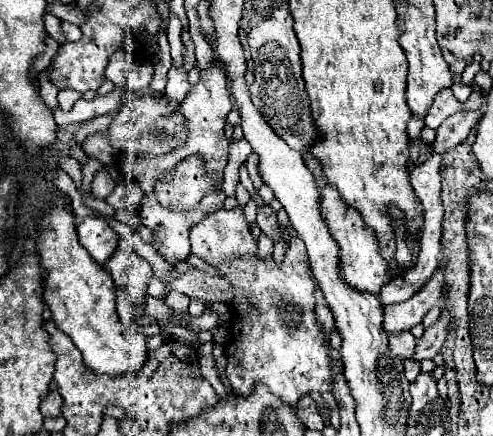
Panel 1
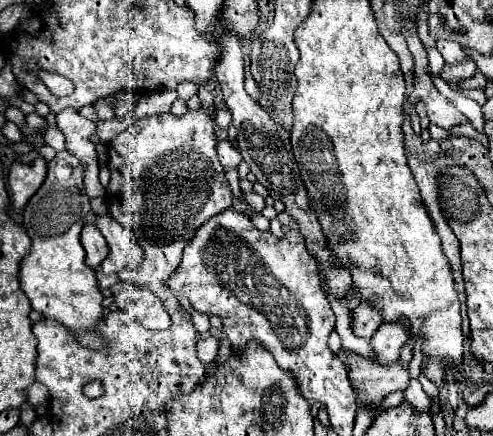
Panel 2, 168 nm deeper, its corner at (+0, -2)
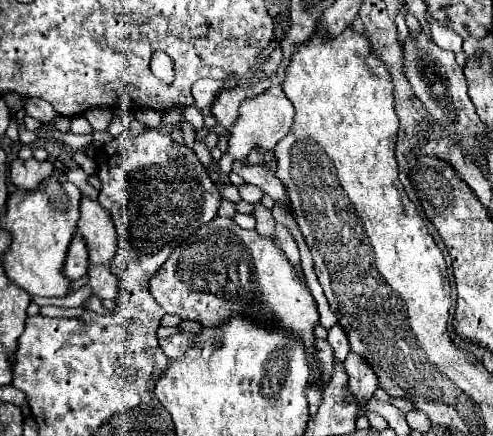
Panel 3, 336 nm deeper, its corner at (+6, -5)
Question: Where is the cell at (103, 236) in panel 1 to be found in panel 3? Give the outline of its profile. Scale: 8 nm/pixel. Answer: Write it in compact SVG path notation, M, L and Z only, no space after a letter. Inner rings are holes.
M75 234L65 258L65 276L69 280L77 280L87 274L87 266L89 266L89 256L87 256L85 240L81 238L81 234Z

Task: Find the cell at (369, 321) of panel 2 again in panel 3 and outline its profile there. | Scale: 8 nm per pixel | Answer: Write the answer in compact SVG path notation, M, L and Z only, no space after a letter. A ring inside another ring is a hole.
M335 324L331 330L329 330L329 346L333 348L333 354L339 362L345 362L347 354L349 354L349 346L347 346L347 336L345 336L345 330Z

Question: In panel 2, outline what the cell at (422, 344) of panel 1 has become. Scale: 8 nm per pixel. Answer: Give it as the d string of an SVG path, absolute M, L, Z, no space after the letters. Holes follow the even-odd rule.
M345 353L345 365L349 367L349 379L359 399L367 403L379 403L383 397L409 385L409 365L401 359L391 367L383 367L361 355Z

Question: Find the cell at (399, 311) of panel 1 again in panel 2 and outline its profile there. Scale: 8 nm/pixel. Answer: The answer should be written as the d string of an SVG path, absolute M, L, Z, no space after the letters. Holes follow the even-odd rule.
M409 319L381 323L381 327L371 339L371 347L375 349L381 365L391 365L399 359L401 347L411 339L409 329L411 329Z

